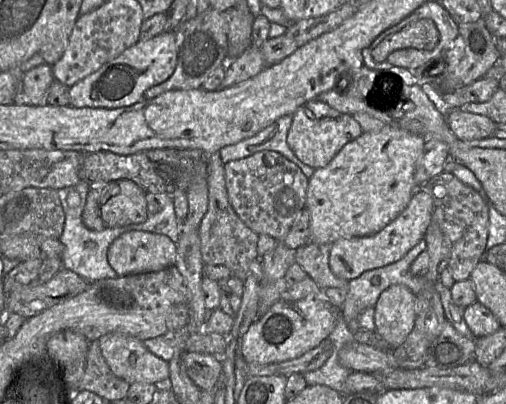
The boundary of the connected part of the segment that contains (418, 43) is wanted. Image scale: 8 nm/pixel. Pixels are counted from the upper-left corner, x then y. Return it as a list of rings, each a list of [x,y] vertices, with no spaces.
[[[422,18],[409,23],[400,31],[386,36],[371,52],[376,62],[384,62],[395,50],[414,48],[431,50],[439,41],[439,31],[436,21]]]

